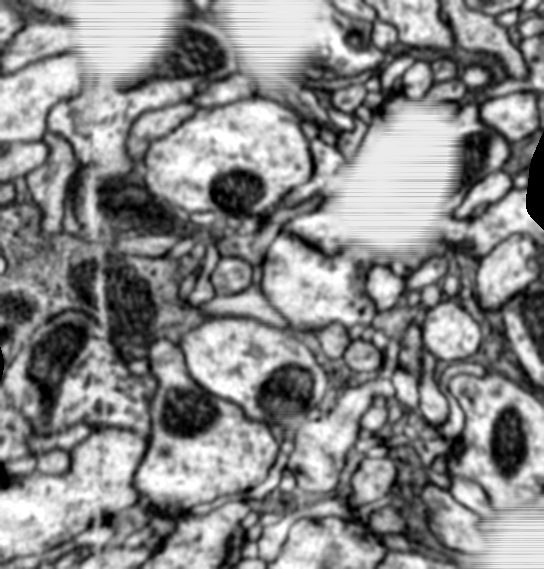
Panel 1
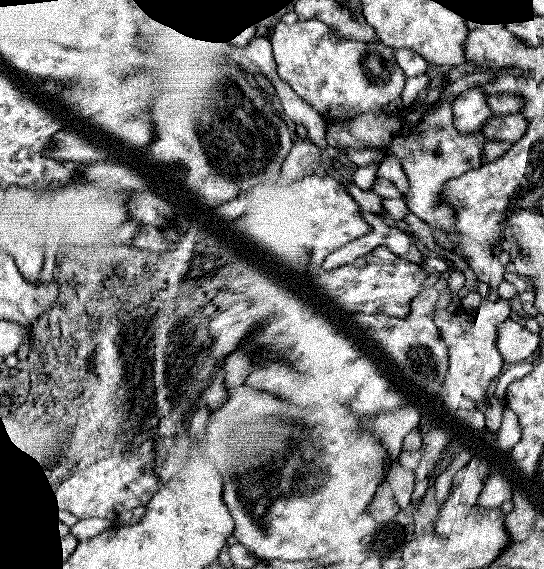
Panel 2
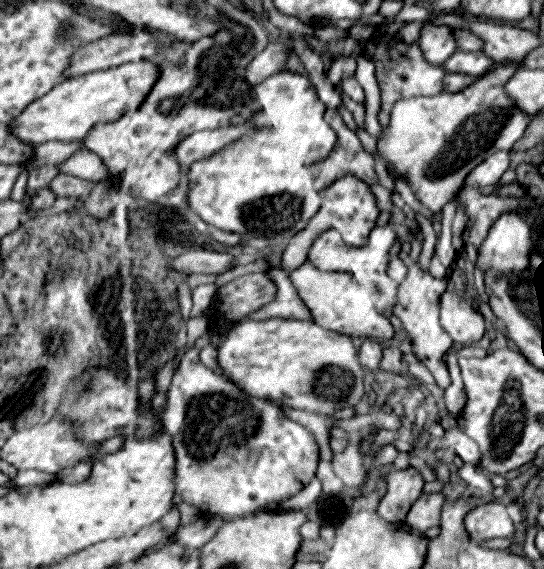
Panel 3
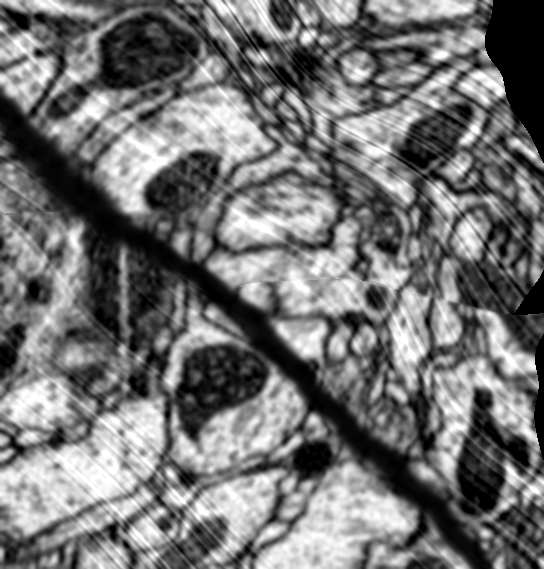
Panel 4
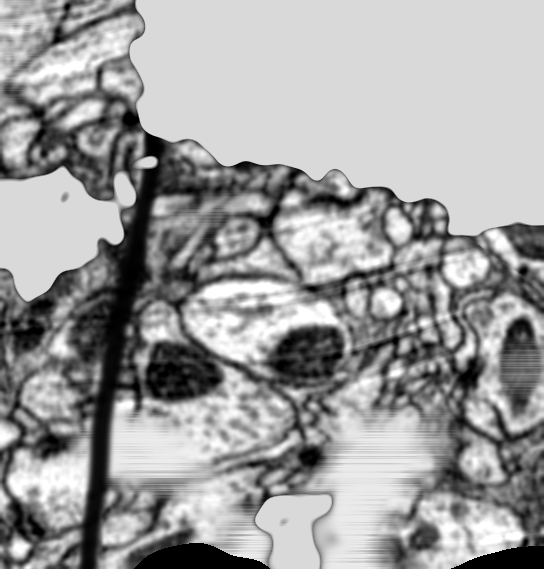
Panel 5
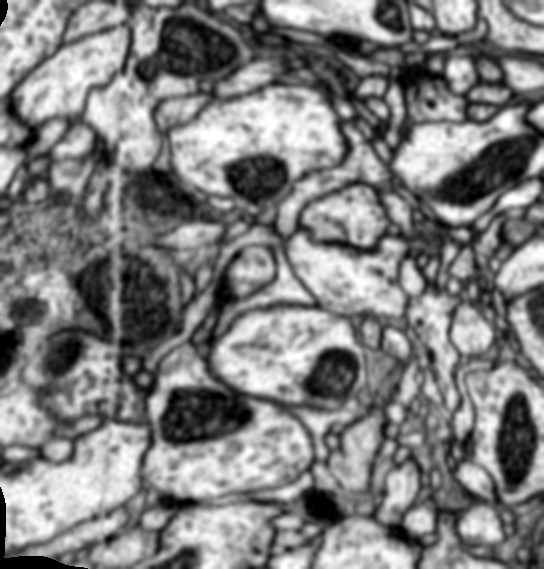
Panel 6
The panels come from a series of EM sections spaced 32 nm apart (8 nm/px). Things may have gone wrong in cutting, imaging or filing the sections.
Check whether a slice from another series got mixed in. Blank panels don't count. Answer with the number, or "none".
none

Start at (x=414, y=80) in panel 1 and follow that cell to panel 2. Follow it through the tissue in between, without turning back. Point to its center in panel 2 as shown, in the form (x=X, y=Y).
(x=471, y=111)

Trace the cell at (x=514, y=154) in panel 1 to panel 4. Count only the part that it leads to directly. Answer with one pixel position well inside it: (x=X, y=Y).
(x=502, y=120)

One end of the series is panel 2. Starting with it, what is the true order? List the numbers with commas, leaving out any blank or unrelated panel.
2, 4, 3, 6, 5, 1

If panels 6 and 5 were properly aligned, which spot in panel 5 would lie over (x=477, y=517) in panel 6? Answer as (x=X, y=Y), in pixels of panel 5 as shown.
(x=480, y=456)

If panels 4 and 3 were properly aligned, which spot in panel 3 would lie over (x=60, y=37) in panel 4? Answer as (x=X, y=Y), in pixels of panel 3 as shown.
(x=164, y=45)

